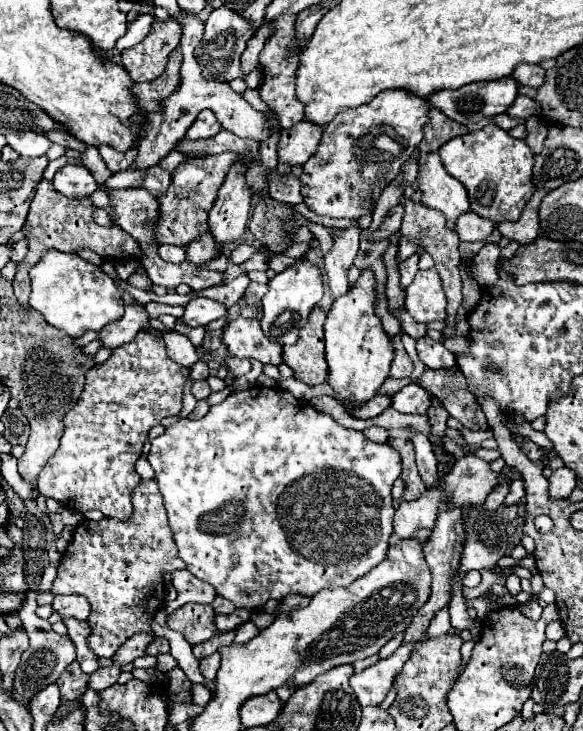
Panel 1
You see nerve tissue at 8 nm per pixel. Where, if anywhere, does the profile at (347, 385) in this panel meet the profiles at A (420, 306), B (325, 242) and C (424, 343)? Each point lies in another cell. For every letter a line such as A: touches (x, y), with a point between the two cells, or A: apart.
A: apart
B: apart
C: apart

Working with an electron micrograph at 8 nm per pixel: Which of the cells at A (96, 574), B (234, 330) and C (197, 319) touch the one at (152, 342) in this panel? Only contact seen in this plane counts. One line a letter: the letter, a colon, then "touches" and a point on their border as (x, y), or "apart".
A: touches (130, 502)
B: apart
C: apart

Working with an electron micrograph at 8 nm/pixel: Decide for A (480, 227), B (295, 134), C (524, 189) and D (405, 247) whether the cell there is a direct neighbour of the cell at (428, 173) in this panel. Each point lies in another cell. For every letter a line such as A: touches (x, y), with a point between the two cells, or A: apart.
A: touches (459, 216)
B: apart
C: touches (455, 178)
D: apart

